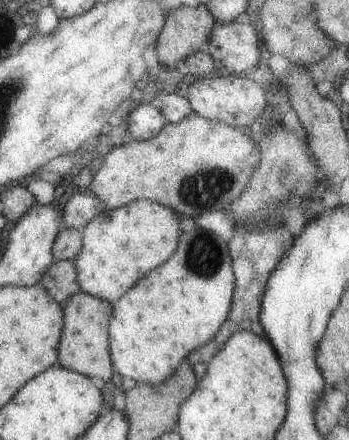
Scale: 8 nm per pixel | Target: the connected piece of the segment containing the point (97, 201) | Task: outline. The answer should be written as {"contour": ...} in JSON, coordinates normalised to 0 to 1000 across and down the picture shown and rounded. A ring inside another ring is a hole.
{"contour":[[[550,255],[519,275],[476,280],[441,309],[410,320],[335,325],[292,357],[287,384],[264,398],[252,430],[195,450],[175,480],[172,514],[232,525],[278,486],[358,466],[384,452],[424,452],[490,473],[513,493],[559,493],[590,480],[639,477],[702,425],[739,364],[736,298],[653,286]]]}

